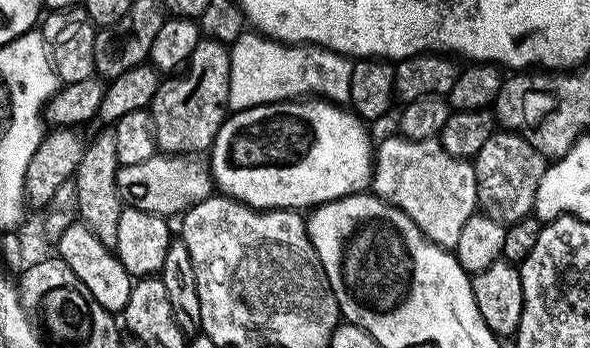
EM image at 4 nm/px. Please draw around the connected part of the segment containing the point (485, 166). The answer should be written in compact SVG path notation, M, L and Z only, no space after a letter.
M495 129L472 161L478 181L478 205L485 213L503 224L519 222L533 215L536 188L548 162L540 152L536 152L536 148L532 148L532 144L528 144L528 140L511 130Z

